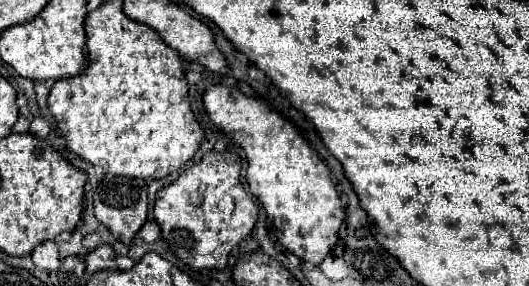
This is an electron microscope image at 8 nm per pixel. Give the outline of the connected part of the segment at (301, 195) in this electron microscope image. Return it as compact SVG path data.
M209 85L203 95L203 103L211 121L231 135L233 143L245 151L249 163L245 173L249 191L265 207L277 241L299 259L321 265L337 245L337 233L345 221L345 209L327 165L289 121L239 89Z

